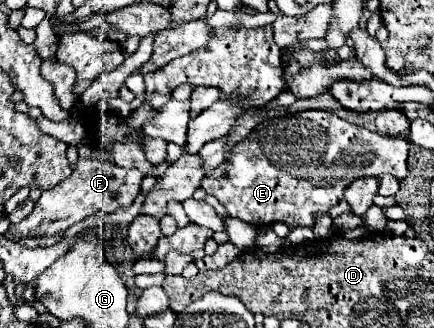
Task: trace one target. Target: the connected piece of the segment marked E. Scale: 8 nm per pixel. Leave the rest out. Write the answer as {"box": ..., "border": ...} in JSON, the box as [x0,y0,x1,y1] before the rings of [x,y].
{"box":[201,111,409,229],"border":[[[301,111],[293,115],[273,117],[259,123],[243,141],[237,144],[231,154],[219,167],[213,169],[202,180],[201,187],[206,193],[219,199],[219,203],[237,217],[253,227],[271,223],[285,223],[289,229],[313,227],[315,213],[325,213],[343,199],[343,191],[351,181],[365,175],[393,175],[403,181],[409,175],[407,155],[409,141],[405,137],[383,137],[369,129],[351,125],[337,115],[325,115],[327,111]]]}

